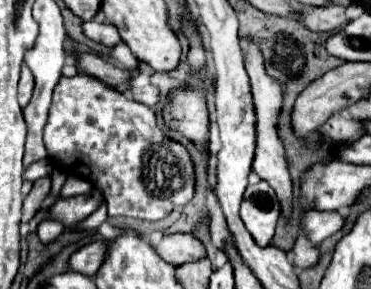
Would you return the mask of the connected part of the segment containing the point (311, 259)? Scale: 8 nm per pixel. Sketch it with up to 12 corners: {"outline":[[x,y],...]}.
{"outline":[[299,235],[293,251],[295,265],[301,269],[315,265],[317,247]]}

